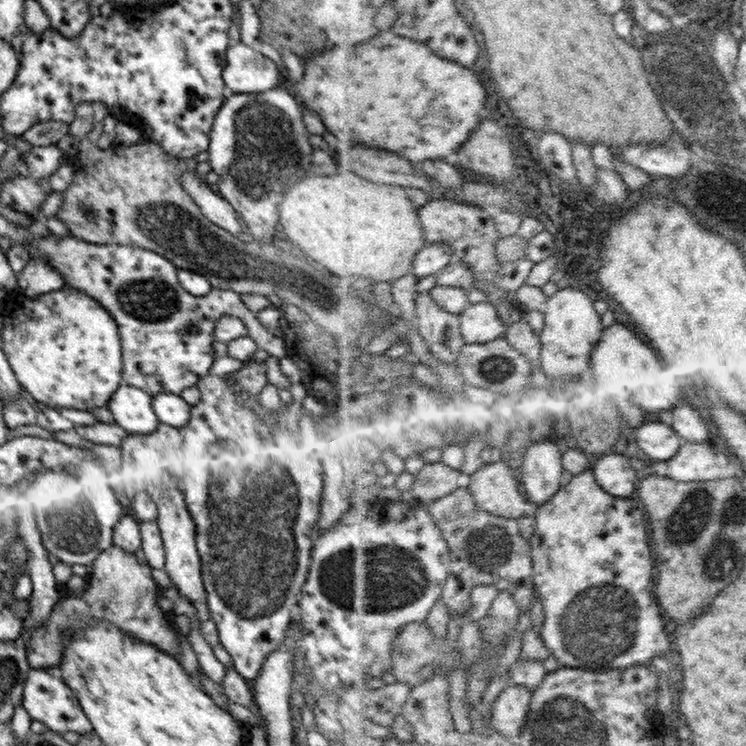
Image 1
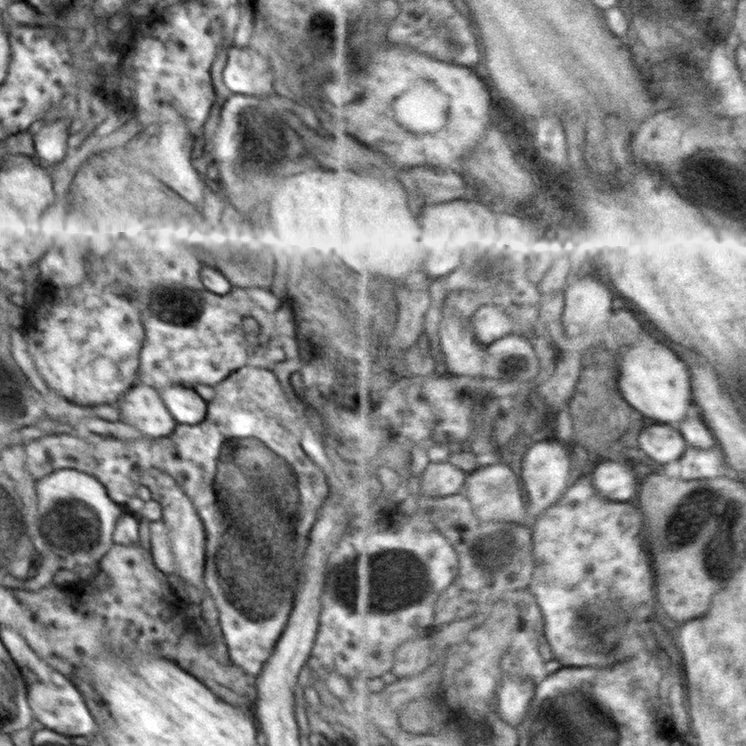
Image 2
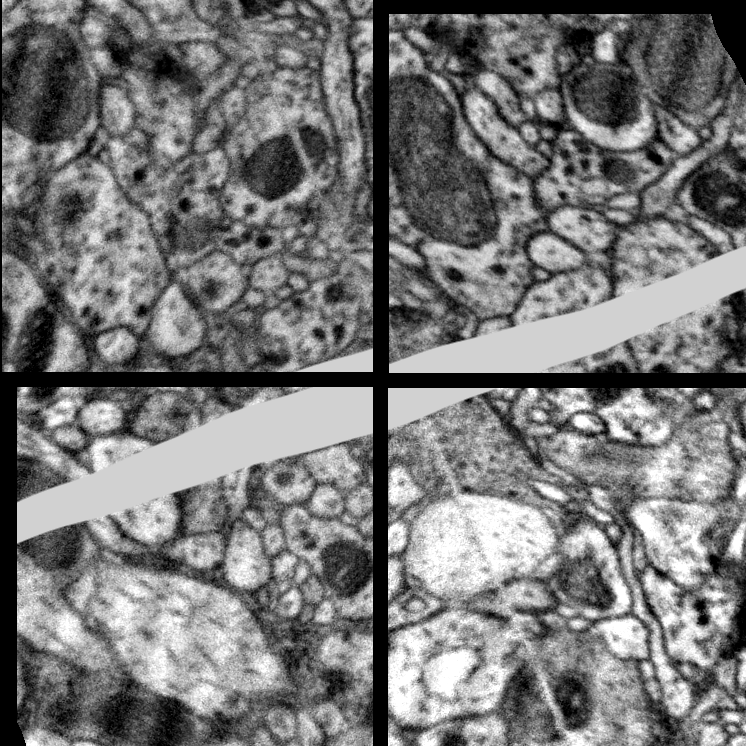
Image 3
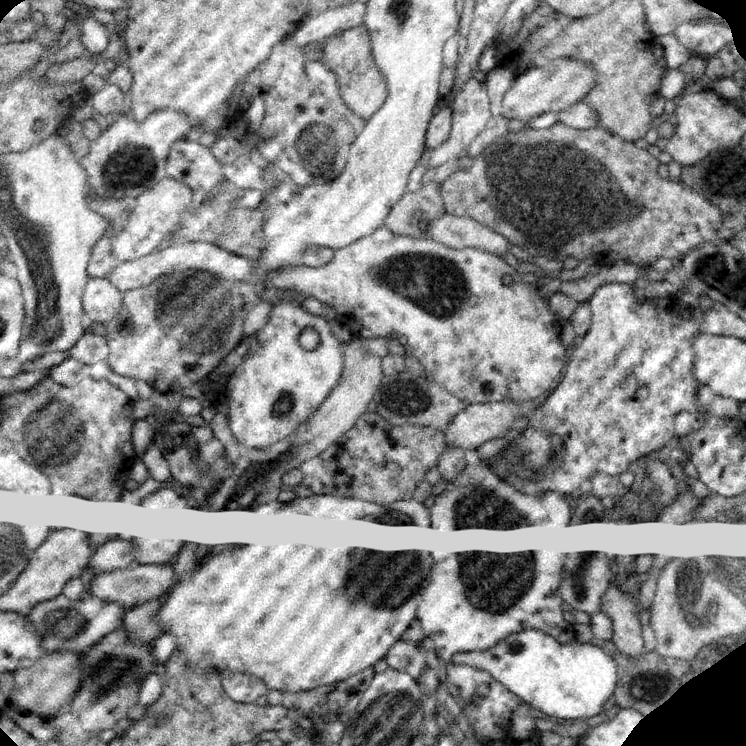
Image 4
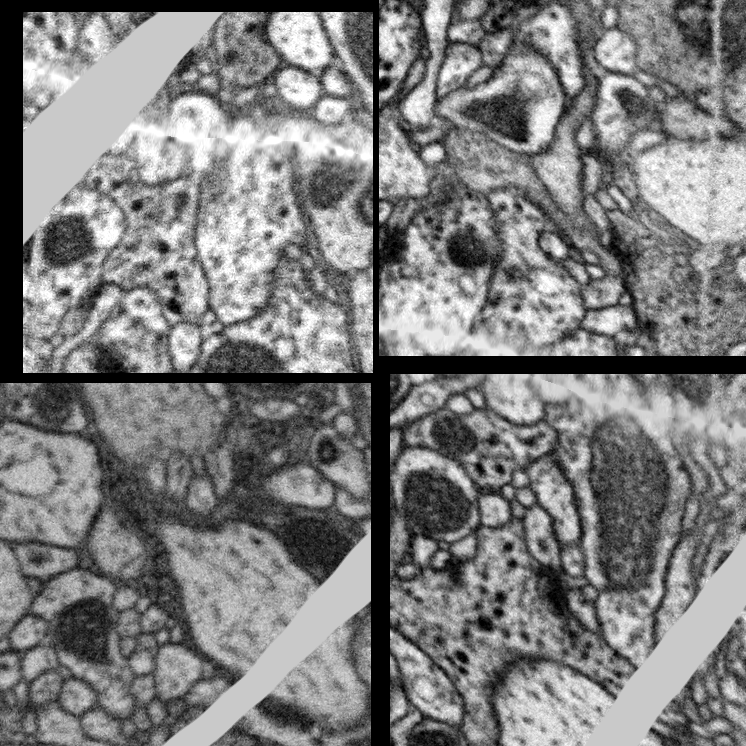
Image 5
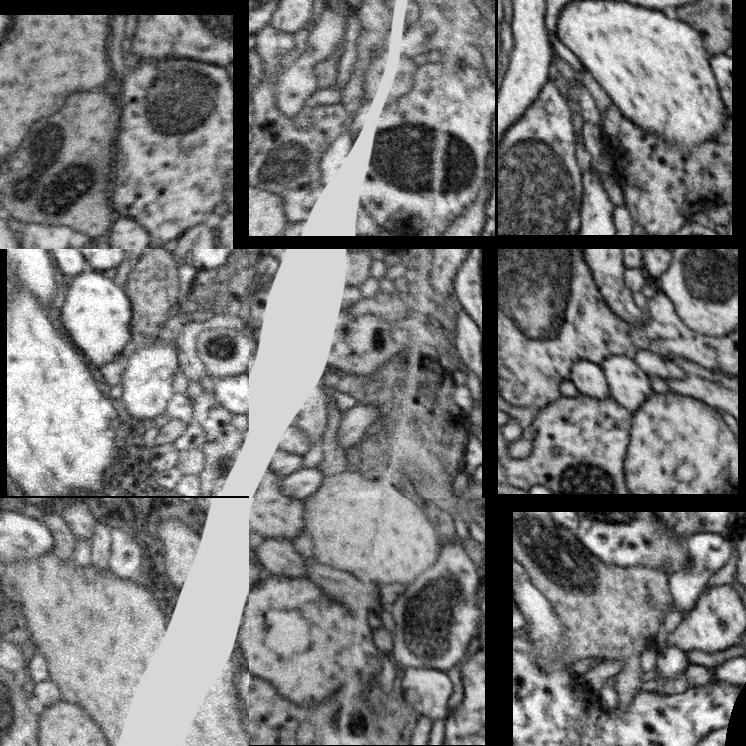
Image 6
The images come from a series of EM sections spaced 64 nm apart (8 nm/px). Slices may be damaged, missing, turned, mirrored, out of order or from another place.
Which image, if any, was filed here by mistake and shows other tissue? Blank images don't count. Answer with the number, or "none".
4

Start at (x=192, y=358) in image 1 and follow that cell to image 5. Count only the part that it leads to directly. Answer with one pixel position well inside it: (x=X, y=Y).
(x=531, y=300)

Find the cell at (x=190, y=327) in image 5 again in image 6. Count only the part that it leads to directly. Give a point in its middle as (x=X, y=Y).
(x=288, y=14)

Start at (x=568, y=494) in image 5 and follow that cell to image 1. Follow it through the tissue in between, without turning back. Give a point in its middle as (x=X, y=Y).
(x=184, y=565)

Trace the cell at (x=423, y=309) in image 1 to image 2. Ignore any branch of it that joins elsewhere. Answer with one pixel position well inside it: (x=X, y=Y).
(x=465, y=354)

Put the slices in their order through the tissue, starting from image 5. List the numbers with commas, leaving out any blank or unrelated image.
5, 3, 2, 6, 1

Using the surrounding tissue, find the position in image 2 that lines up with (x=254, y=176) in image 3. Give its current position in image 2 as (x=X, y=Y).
(x=415, y=580)

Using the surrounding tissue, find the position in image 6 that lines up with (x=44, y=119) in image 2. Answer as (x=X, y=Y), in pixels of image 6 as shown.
(x=669, y=695)

